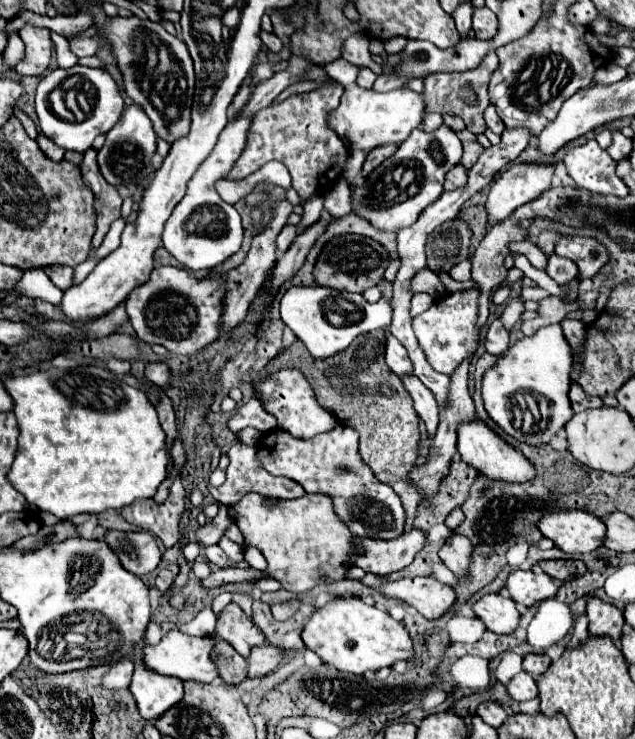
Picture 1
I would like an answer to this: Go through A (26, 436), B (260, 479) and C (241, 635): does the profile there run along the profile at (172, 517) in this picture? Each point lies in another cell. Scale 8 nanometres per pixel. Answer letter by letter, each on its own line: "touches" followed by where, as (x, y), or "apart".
A: touches (133, 502)
B: apart
C: apart

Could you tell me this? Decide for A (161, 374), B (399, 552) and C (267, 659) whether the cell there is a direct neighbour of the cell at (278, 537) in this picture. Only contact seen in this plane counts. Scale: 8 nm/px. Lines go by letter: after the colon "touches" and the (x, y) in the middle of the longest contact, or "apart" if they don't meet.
A: apart
B: touches (359, 555)
C: apart

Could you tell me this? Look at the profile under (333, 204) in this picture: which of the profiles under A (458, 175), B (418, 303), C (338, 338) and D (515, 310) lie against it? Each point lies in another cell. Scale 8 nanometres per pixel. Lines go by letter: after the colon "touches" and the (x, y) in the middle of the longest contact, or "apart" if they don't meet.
A: apart
B: apart
C: apart
D: apart

